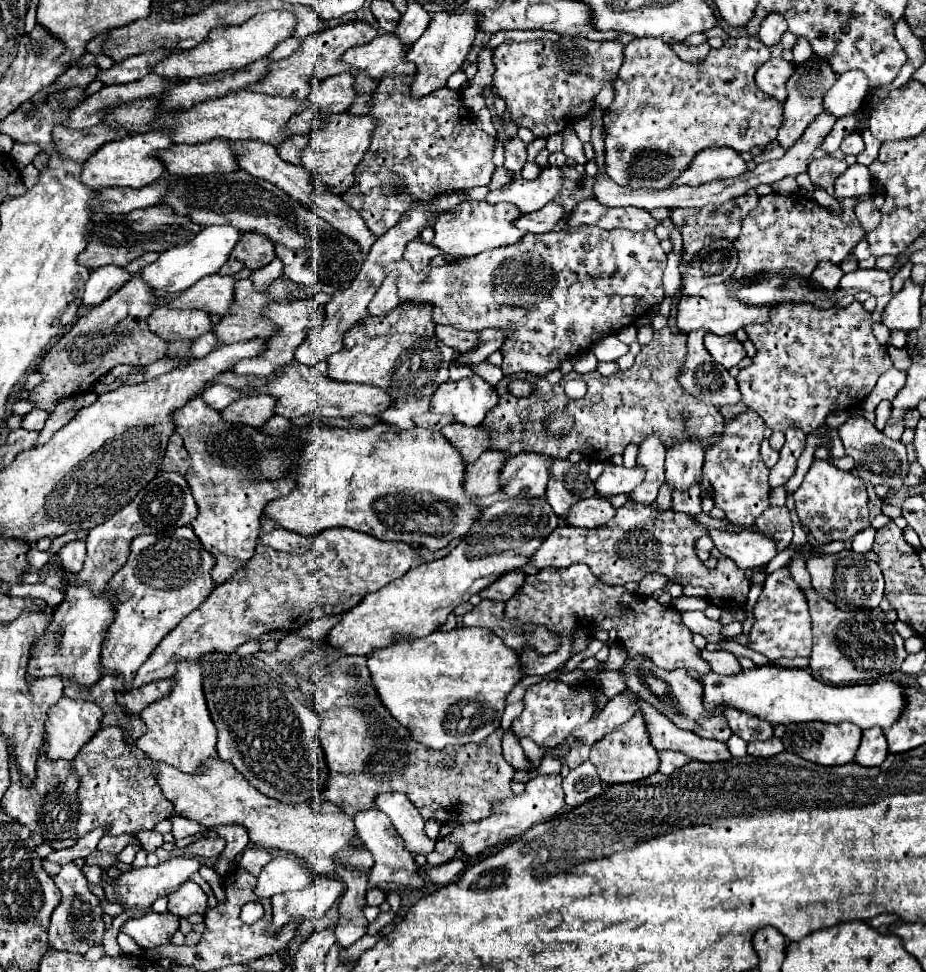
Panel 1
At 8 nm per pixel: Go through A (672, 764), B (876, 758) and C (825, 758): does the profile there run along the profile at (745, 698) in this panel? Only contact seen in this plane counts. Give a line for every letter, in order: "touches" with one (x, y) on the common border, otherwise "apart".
A: apart
B: touches (873, 727)
C: touches (827, 722)

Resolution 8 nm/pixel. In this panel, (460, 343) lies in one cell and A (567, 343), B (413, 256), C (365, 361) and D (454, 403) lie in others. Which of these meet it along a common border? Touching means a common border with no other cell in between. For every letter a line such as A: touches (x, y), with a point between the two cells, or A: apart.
A: touches (458, 328)
B: apart
C: touches (444, 342)
D: apart

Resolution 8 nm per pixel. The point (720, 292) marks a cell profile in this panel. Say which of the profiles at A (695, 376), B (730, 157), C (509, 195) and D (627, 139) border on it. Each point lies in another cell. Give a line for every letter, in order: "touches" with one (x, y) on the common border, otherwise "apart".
A: touches (698, 330)
B: apart
C: apart
D: apart

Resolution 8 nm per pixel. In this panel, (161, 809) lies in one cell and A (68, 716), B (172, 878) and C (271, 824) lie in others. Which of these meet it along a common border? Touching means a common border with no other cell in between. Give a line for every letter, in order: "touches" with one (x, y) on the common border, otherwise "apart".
A: touches (86, 743)
B: apart
C: touches (160, 786)

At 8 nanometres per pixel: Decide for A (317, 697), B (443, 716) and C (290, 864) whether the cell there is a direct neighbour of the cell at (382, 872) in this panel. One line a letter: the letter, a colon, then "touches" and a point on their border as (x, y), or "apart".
A: touches (363, 810)
B: apart
C: apart

